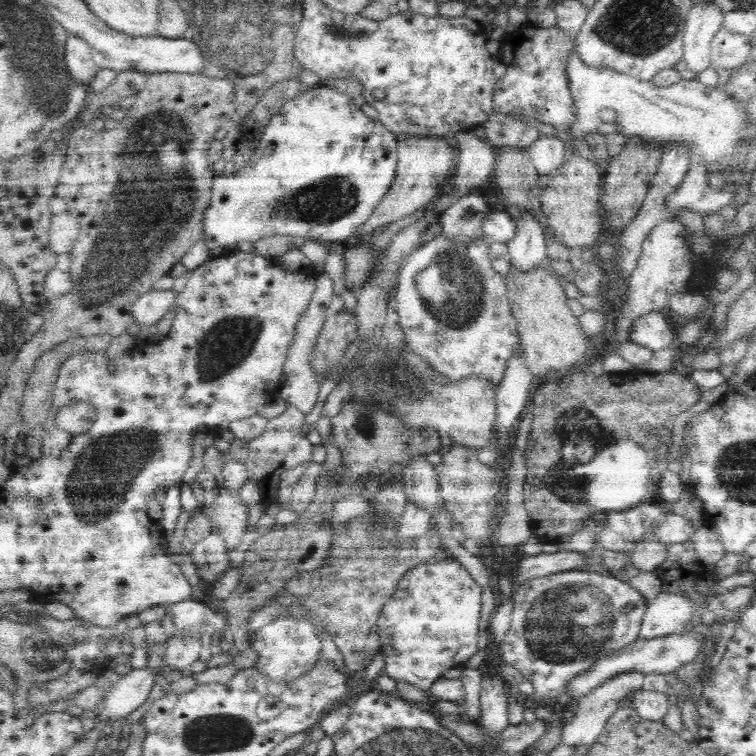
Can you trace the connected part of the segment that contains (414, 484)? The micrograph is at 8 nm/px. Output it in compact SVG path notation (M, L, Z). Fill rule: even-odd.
M416 455L403 470L407 501L432 512L439 510L442 502L434 468L427 455Z

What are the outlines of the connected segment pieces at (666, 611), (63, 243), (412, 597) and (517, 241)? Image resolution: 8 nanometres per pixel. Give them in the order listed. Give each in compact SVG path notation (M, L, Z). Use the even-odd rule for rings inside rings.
M660 592L644 614L638 639L680 633L696 612L696 602L680 594Z
M68 212L54 214L48 230L48 241L52 251L57 255L69 253L78 236L78 230L80 225L76 217L70 216Z
M446 560L437 564L420 564L406 572L398 581L398 588L392 598L384 604L378 618L378 636L382 656L386 665L381 674L394 681L404 681L423 691L428 691L436 680L450 669L464 668L464 662L478 652L478 632L480 632L482 588L457 560Z
M530 211L522 212L521 218L515 223L515 234L507 242L506 258L511 267L525 271L546 264L547 250L542 223Z

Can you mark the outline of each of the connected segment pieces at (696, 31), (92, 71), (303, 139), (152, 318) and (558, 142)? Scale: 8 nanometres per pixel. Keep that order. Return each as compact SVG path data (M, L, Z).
M714 3L697 4L691 7L686 18L683 36L683 60L688 65L688 71L697 73L698 76L710 68L711 60L711 43L715 34L721 29L723 24L724 11L714 5Z
M68 34L67 38L66 67L68 67L68 73L75 84L89 87L100 70L93 60L95 53L82 37Z
M322 82L318 86L296 95L291 98L277 114L272 116L269 124L258 138L259 144L251 157L251 161L239 171L234 172L231 177L222 173L216 175L211 186L211 200L209 207L204 212L204 230L202 230L201 240L206 244L208 250L220 246L232 246L236 242L248 240L256 242L263 238L274 235L302 236L305 239L318 240L319 242L346 240L350 238L358 228L366 222L370 214L374 212L374 208L380 204L382 198L389 192L390 186L393 184L394 176L396 176L396 168L398 162L398 141L394 137L394 133L390 131L380 121L374 122L372 118L368 118L361 108L352 101L352 97L338 90L329 88L326 82Z
M154 289L140 295L132 307L132 314L138 325L156 324L170 309L176 307L177 293Z
M542 135L529 146L527 154L538 174L548 176L564 162L565 150L564 141L558 136Z

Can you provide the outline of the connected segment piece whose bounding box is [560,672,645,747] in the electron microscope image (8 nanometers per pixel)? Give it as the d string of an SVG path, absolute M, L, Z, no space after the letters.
M622 672L618 676L610 677L602 684L587 692L580 700L575 702L575 714L562 728L562 743L577 747L578 745L592 745L602 734L606 721L623 704L620 700L641 688L645 675L642 672Z

